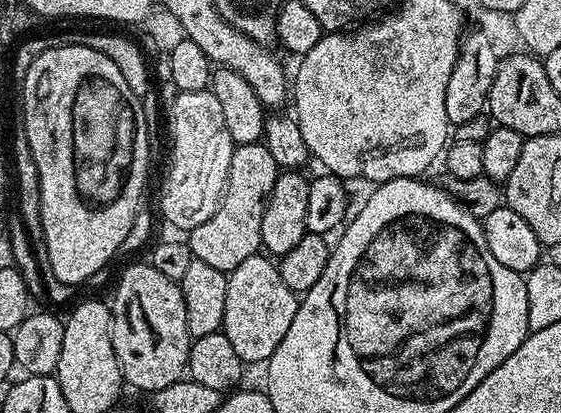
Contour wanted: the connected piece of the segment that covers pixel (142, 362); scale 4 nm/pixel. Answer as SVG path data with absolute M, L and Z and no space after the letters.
M144 262L144 264L132 264L120 276L120 281L116 284L116 293L110 299L110 307L112 309L112 345L114 346L114 354L120 363L120 373L124 376L125 385L137 388L140 392L151 394L158 390L166 390L166 386L174 386L174 382L185 379L188 370L188 355L192 349L192 342L194 337L188 333L186 326L186 302L182 302L182 290L177 281L166 278L166 274L161 274L159 270L154 270L151 262Z

